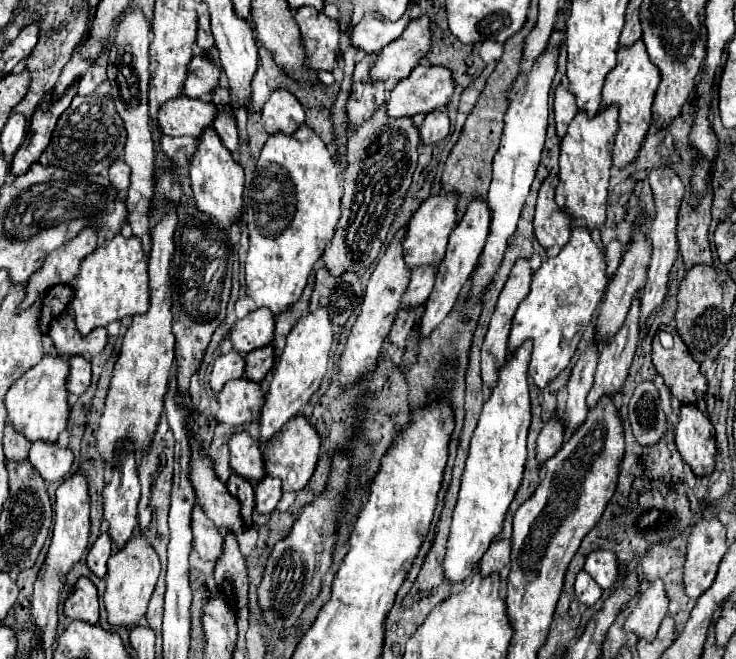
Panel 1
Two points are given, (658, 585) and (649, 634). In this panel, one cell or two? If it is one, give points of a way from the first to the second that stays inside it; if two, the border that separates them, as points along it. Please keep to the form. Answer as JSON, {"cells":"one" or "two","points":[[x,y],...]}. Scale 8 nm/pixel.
{"cells":"one","points":[[654,610]]}

